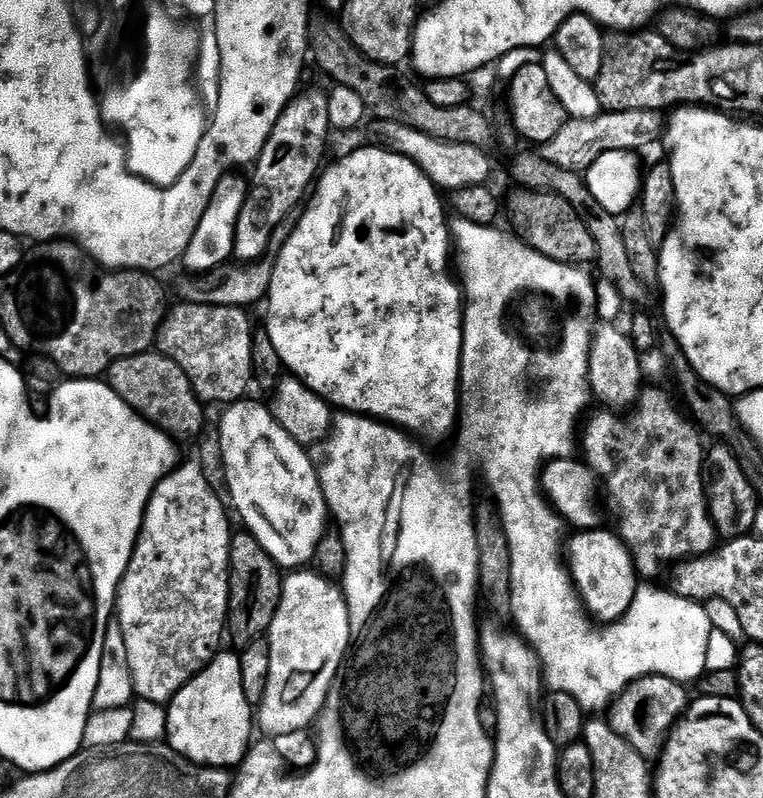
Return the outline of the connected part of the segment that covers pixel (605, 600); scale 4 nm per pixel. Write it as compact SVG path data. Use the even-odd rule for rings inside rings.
M577 531L575 533L577 536L572 541L571 539L567 541L566 564L572 573L576 591L580 593L585 609L597 621L615 622L624 619L625 614L632 608L633 602L636 601L636 593L641 591L642 584L638 579L632 549L615 531L604 531Z

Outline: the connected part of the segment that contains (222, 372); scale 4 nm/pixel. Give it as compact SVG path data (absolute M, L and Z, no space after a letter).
M180 302L173 312L171 309L165 315L164 322L160 325L158 344L159 347L164 347L161 348L163 355L173 360L186 373L189 381L196 382L196 379L200 379L204 383L199 385L198 392L205 401L217 400L220 406L227 406L249 395L248 387L256 372L256 344L252 341L252 320L248 314L242 308Z

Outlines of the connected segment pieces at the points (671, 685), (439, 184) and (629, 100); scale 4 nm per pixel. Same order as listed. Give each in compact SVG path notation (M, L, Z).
M644 676L620 693L611 705L610 713L614 716L613 725L619 733L628 740L635 751L644 757L656 758L664 751L668 736L672 729L680 723L682 717L690 708L690 699L683 683L671 680L665 676Z
M381 120L374 132L373 140L377 145L385 146L389 151L396 152L423 170L432 179L437 189L446 192L459 192L467 188L483 186L489 180L490 160L483 149L470 146L469 144L452 144L444 140L430 138L412 127L404 124L392 123L389 120Z
M661 36L634 40L618 49L613 58L611 55L607 68L596 82L601 107L609 112L673 109L682 105L682 99L688 98L686 90L690 86L683 79L688 78L693 69L685 53Z

